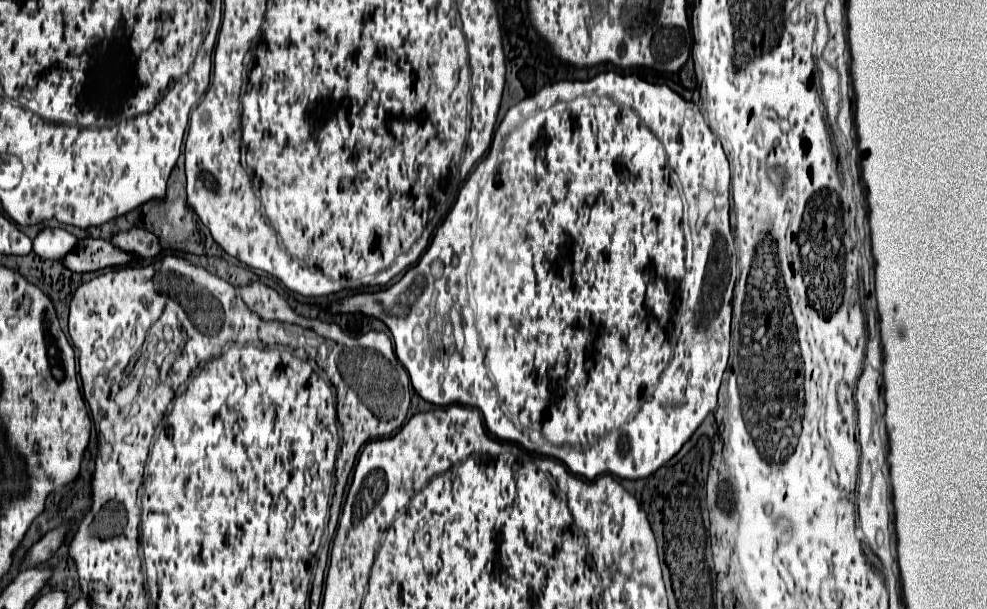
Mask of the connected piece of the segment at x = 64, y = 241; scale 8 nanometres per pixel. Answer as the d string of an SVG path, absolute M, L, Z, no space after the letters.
M43 228L37 238L33 240L33 252L43 256L43 258L51 258L51 260L59 260L63 258L67 252L71 252L77 244L77 238L73 234L69 234L63 228Z

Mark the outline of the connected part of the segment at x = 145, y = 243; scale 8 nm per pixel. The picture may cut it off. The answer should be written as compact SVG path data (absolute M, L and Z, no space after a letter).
M131 228L125 232L117 232L111 238L111 244L127 254L135 254L141 258L153 258L155 254L161 252L157 236L147 232L145 228Z

